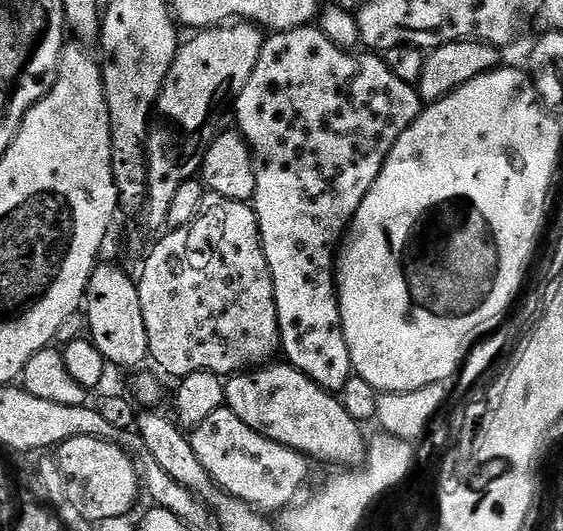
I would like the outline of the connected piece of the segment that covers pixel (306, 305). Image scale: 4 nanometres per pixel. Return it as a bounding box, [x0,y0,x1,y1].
[233,26,424,392]

